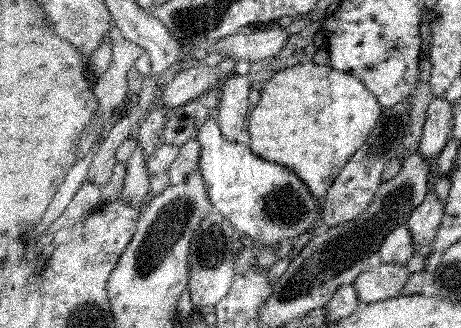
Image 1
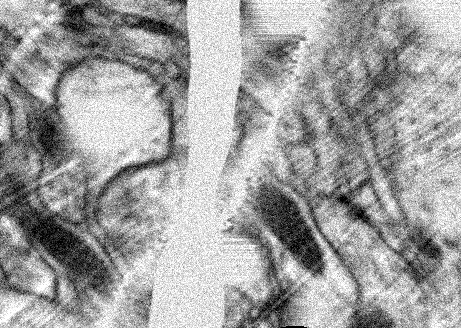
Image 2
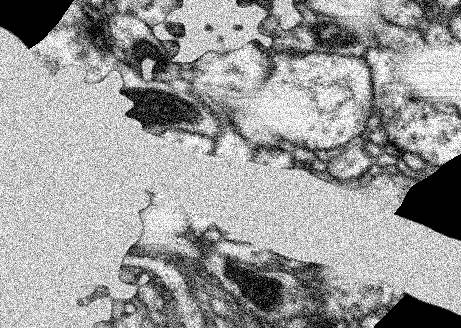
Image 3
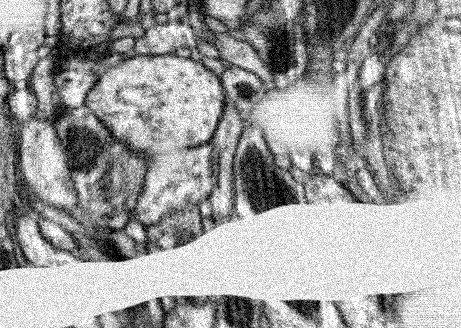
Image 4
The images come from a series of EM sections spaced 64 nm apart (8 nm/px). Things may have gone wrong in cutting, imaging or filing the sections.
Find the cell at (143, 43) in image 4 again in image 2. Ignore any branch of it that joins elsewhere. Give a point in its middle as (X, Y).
(141, 41)

